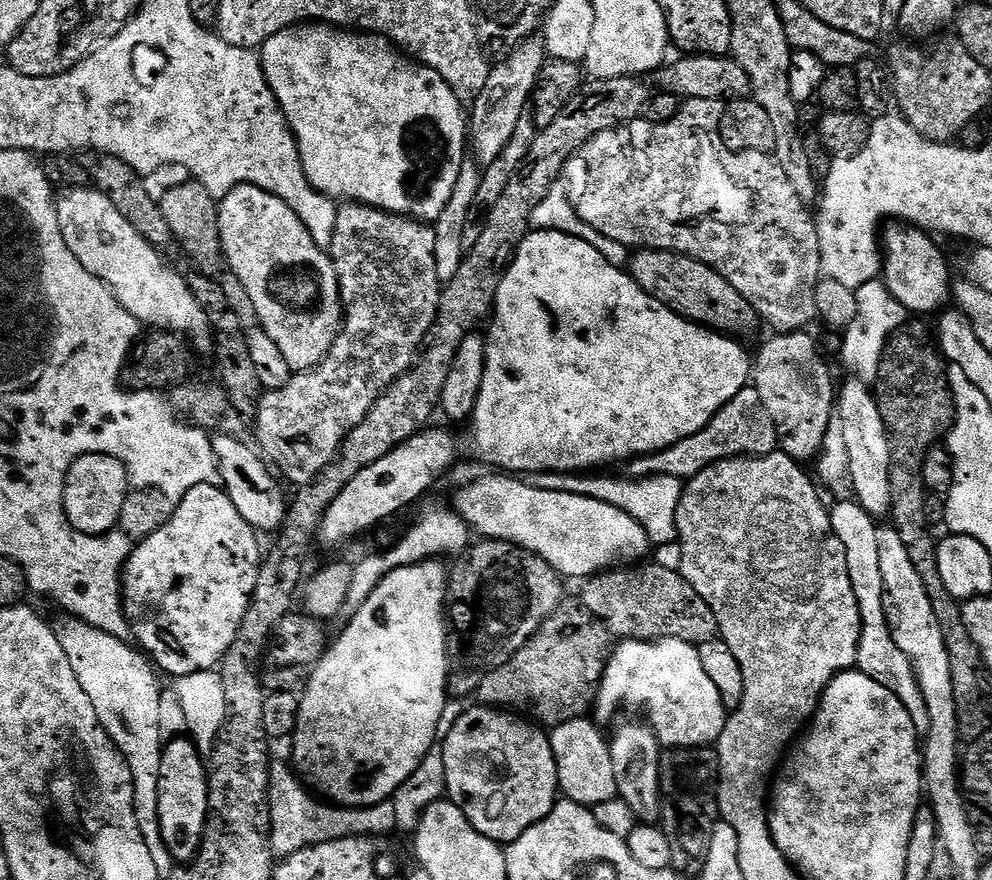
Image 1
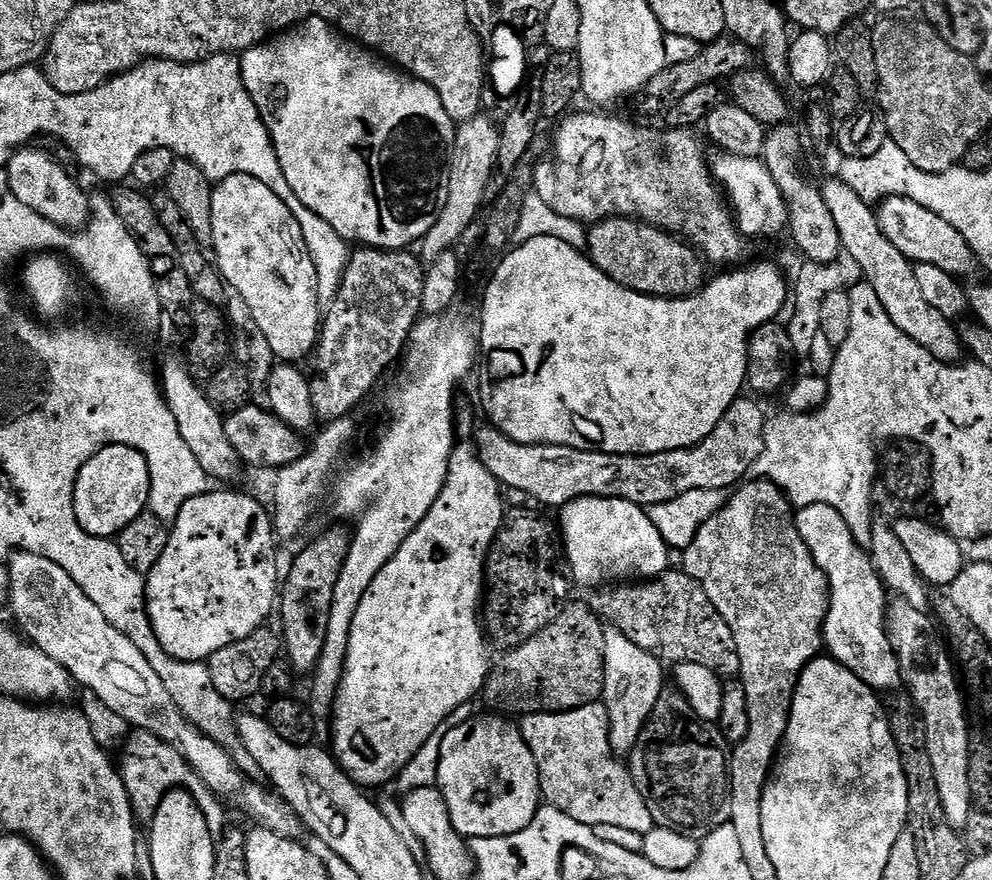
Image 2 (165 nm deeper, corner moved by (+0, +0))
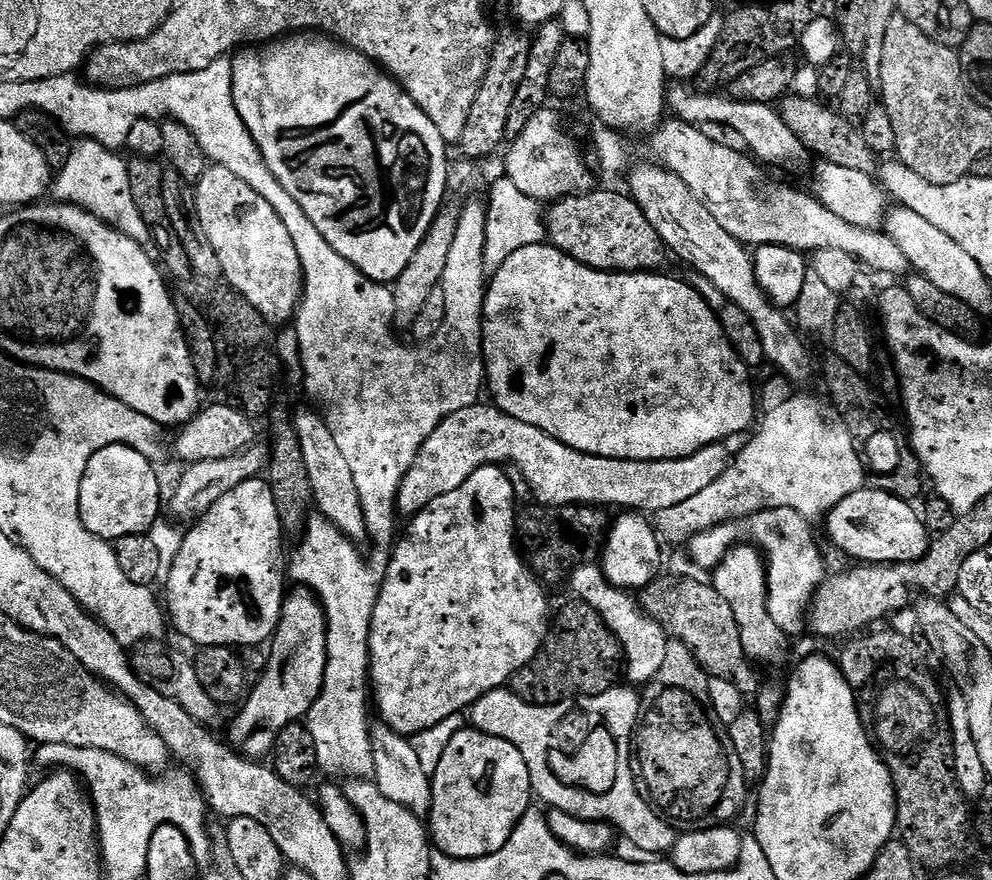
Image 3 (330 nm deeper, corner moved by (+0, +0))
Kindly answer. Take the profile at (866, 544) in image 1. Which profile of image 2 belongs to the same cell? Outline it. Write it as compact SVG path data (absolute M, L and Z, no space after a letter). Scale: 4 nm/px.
M806 506L795 513L795 518L798 534L802 534L816 565L828 579L830 607L824 630L827 655L881 693L901 687L900 663L886 627L885 586L869 553L861 548L850 526L846 526L846 518L842 518L834 506Z

